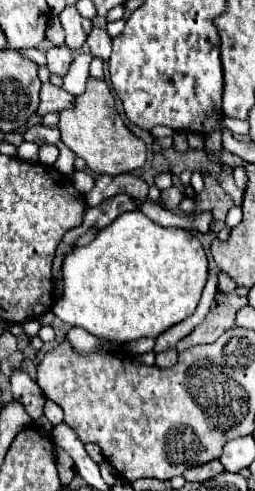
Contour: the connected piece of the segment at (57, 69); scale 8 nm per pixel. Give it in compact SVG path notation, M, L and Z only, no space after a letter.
M52 46L48 52L46 52L46 58L48 58L48 68L52 74L60 74L64 76L74 60L74 54L68 46Z

